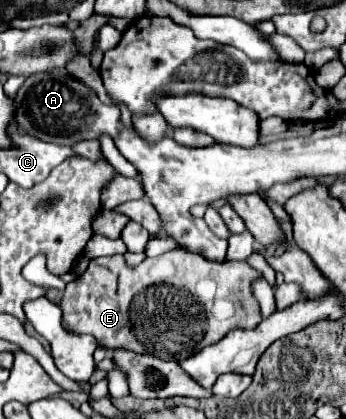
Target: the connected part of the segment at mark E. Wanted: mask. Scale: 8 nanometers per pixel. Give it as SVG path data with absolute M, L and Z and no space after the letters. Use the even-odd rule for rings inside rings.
M174 249L154 259L146 257L140 265L130 267L124 255L96 257L90 261L86 273L78 281L66 285L60 309L64 313L64 329L68 333L92 335L98 345L106 349L128 349L134 353L146 353L168 361L184 361L200 349L218 343L230 329L254 329L260 323L260 305L252 293L252 283L260 279L260 271L246 261L208 261L200 255ZM136 299L136 327L130 323L130 307Z

